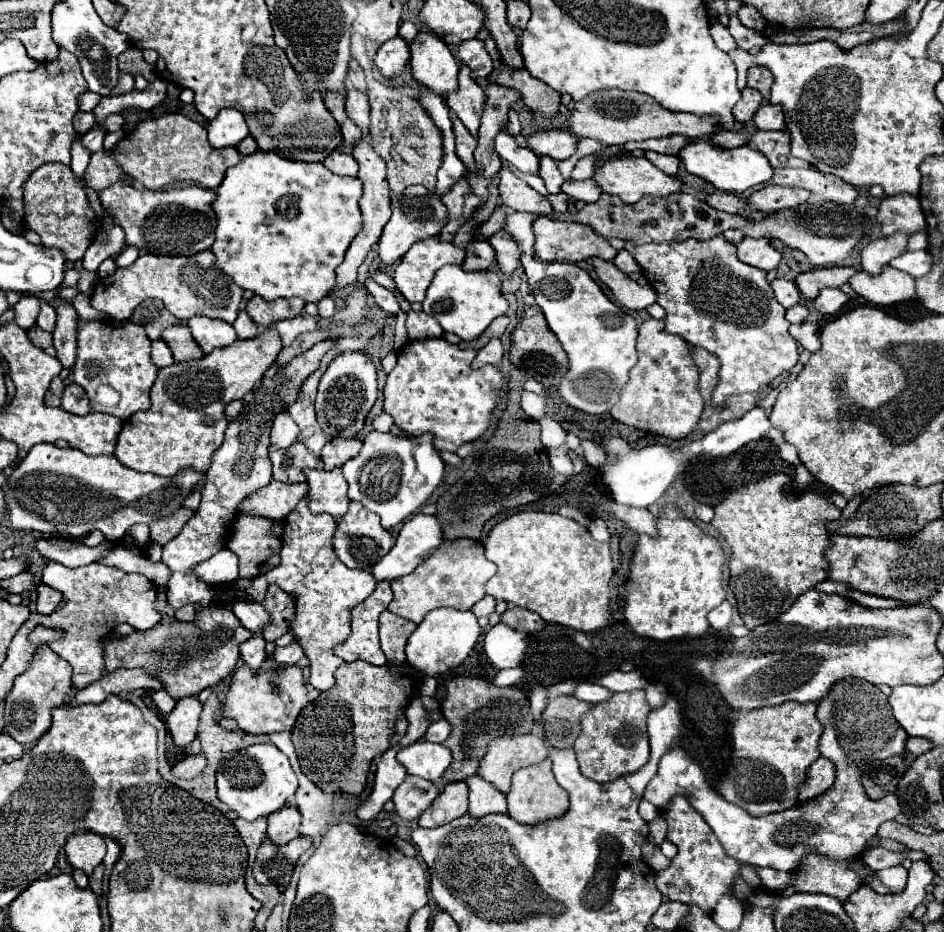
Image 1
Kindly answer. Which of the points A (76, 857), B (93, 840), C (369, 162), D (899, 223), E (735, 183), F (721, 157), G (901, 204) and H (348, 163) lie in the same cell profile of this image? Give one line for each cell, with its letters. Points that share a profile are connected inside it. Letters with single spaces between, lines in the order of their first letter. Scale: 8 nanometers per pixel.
A B
C
D G
E F
H

